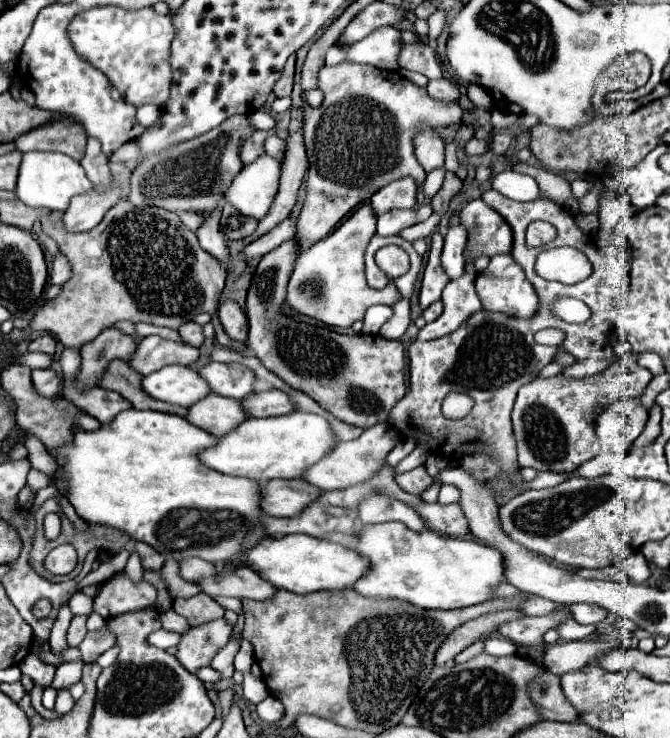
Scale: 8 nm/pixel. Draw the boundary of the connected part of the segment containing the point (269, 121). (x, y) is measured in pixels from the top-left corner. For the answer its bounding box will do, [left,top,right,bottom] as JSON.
[248,110,274,130]

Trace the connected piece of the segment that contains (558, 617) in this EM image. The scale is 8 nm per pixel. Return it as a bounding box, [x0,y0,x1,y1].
[498,606,570,646]

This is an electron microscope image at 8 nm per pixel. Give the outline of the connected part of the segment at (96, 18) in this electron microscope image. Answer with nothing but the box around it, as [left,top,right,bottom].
[68,6,174,106]

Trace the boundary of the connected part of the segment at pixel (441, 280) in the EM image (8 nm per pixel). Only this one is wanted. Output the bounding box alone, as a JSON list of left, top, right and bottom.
[418,232,450,310]

